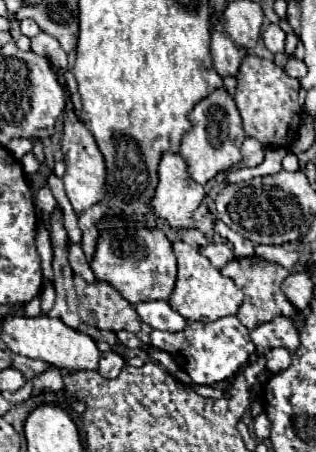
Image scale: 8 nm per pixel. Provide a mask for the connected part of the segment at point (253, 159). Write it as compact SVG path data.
M247 137L247 139L243 141L241 155L243 155L243 165L245 165L245 167L257 167L257 165L265 159L265 147L263 147L257 139Z

